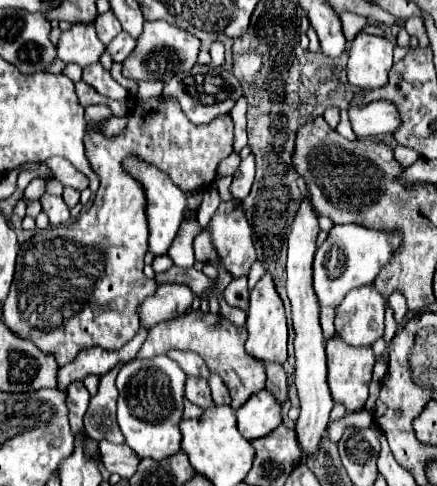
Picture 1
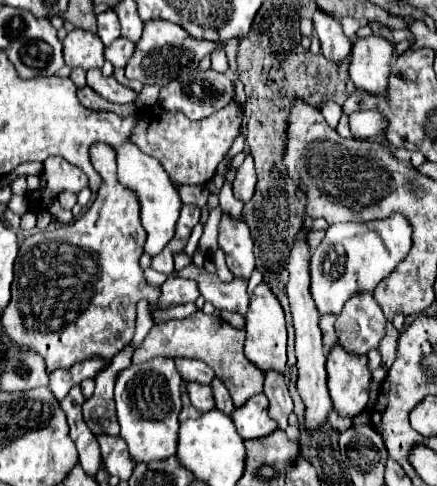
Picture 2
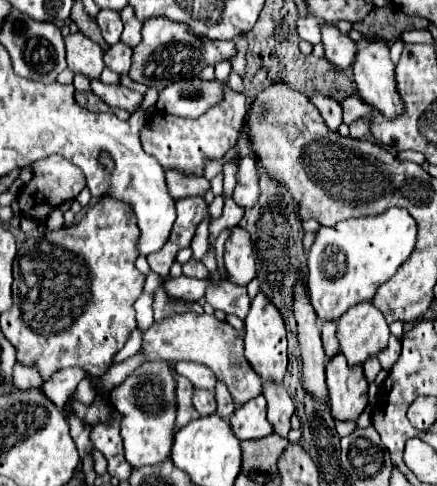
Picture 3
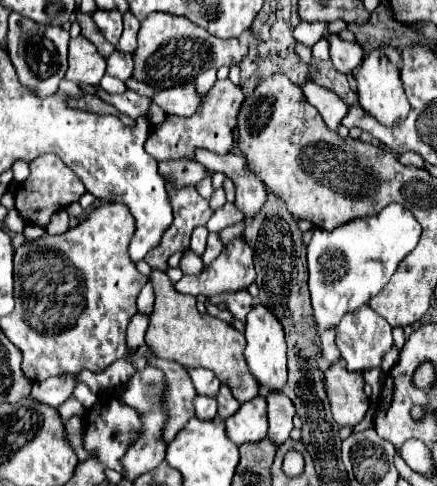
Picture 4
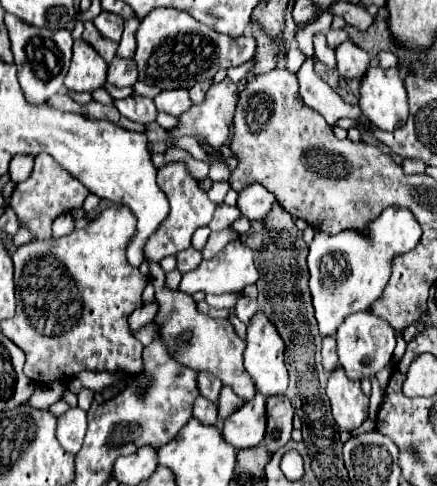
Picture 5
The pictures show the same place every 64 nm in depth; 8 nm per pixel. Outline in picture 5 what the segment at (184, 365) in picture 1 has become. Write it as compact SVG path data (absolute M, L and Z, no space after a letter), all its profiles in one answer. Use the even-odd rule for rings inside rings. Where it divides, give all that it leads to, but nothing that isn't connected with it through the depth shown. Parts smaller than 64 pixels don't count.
M198 372L198 380L196 380L196 382L198 382L198 390L200 390L200 394L202 394L204 398L208 398L208 400L212 400L212 402L218 400L222 382L220 382L216 376L212 376L210 372Z

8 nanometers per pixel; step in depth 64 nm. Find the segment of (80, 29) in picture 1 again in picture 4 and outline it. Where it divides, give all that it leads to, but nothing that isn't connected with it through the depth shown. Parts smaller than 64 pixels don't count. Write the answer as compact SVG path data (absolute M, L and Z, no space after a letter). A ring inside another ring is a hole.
M84 36L70 38L66 78L76 84L96 86L104 74L106 74L106 60L104 56L98 54L96 46Z

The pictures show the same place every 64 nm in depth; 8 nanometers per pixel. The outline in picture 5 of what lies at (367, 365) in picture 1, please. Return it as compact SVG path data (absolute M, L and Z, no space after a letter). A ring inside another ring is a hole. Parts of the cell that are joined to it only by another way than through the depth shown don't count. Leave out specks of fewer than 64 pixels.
M338 366L330 372L326 394L340 430L352 432L368 418L368 398L360 390L360 382L348 380L344 368Z

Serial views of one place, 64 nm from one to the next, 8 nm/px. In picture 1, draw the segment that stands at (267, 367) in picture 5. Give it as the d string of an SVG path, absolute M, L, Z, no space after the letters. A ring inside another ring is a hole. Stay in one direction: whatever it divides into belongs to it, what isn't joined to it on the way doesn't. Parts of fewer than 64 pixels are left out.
M266 272L258 284L250 290L250 308L248 308L248 340L246 340L246 350L254 358L262 360L264 364L286 362L286 340L288 340L288 328L286 328L286 314L284 314L284 304L282 298L276 292L274 278L270 272Z

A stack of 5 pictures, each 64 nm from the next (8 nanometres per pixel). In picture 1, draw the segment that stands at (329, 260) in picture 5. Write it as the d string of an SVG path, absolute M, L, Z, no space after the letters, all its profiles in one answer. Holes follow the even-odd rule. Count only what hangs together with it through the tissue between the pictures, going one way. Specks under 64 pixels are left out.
M336 224L314 258L314 290L322 306L338 306L344 296L362 284L372 284L384 264L392 258L396 238L358 224Z

